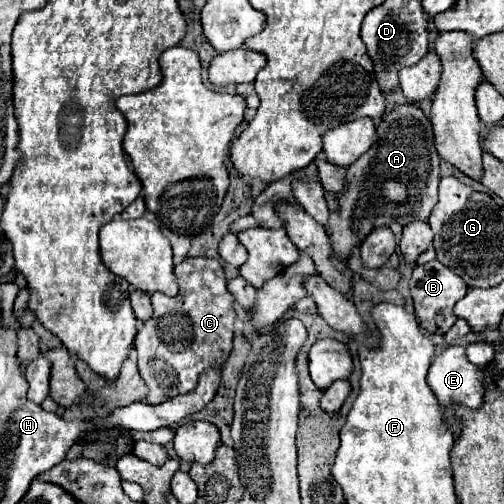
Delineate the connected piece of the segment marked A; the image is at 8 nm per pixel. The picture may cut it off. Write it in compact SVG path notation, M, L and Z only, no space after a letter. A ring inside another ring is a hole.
M411 102L397 106L377 128L377 142L347 170L347 190L337 196L341 210L331 212L331 242L335 254L345 262L353 246L365 240L365 236L379 228L389 226L393 220L407 226L415 220L427 222L431 210L437 204L439 186L439 162L433 128L429 118Z

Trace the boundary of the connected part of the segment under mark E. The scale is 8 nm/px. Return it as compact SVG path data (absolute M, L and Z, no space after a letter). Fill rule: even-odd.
M447 346L441 354L437 354L431 362L431 368L429 368L429 374L427 374L427 382L429 386L433 388L433 392L437 394L441 406L445 408L445 418L453 430L455 436L459 436L459 420L455 418L455 406L469 406L469 408L479 408L479 404L483 404L483 368L471 364L465 356L465 348L463 346Z

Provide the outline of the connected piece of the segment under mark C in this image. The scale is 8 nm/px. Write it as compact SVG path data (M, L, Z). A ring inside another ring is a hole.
M187 258L183 260L183 264L175 266L175 276L179 280L179 294L175 298L169 298L165 294L151 294L151 304L153 304L153 318L149 318L147 322L141 324L141 330L135 338L135 350L137 350L137 358L139 358L139 372L141 372L141 378L145 380L145 384L149 386L149 396L147 396L147 404L161 404L173 396L179 396L179 394L187 394L191 392L195 386L197 386L197 378L199 374L217 358L217 356L225 356L227 352L231 352L231 344L233 344L233 330L235 330L235 298L233 294L227 290L227 278L225 278L225 272L219 264L219 260L213 260L213 258Z

